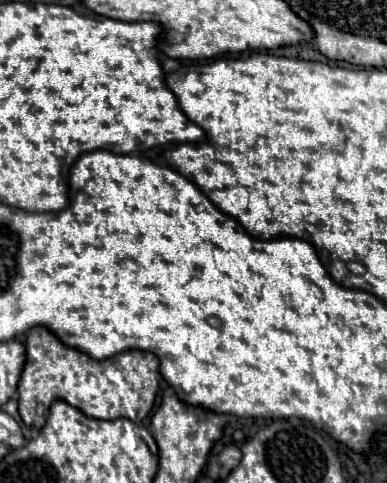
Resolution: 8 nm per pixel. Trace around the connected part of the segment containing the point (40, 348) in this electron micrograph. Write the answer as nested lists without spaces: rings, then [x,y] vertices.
[[[33,327],[29,337],[27,337],[27,363],[19,381],[19,415],[23,419],[25,425],[41,429],[45,425],[45,419],[49,415],[49,407],[55,399],[63,399],[69,405],[81,409],[87,417],[93,419],[131,419],[135,423],[141,423],[153,403],[155,403],[155,395],[159,389],[159,359],[149,353],[149,351],[125,351],[119,353],[107,361],[97,361],[97,359],[89,359],[85,353],[71,349],[67,345],[63,345],[49,329],[45,327]]]

